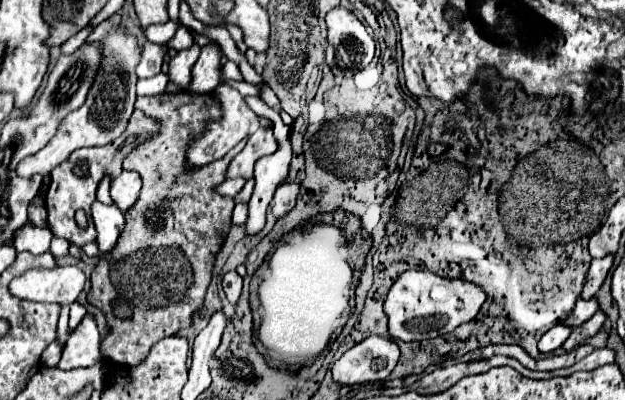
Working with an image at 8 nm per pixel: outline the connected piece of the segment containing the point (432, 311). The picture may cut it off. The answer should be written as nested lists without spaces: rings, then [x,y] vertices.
[[[429,269],[405,271],[391,287],[385,299],[389,317],[389,335],[395,341],[423,341],[451,333],[455,327],[469,323],[485,303],[485,291],[465,279],[439,277]]]

